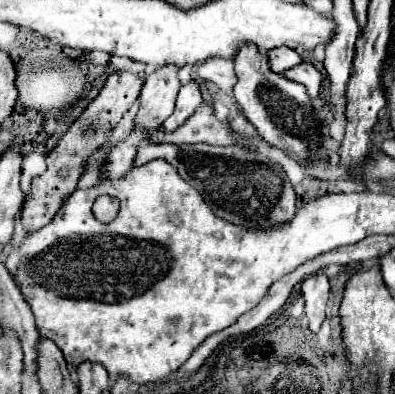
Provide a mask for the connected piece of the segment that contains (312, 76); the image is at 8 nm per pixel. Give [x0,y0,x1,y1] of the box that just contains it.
[284,63,322,99]

